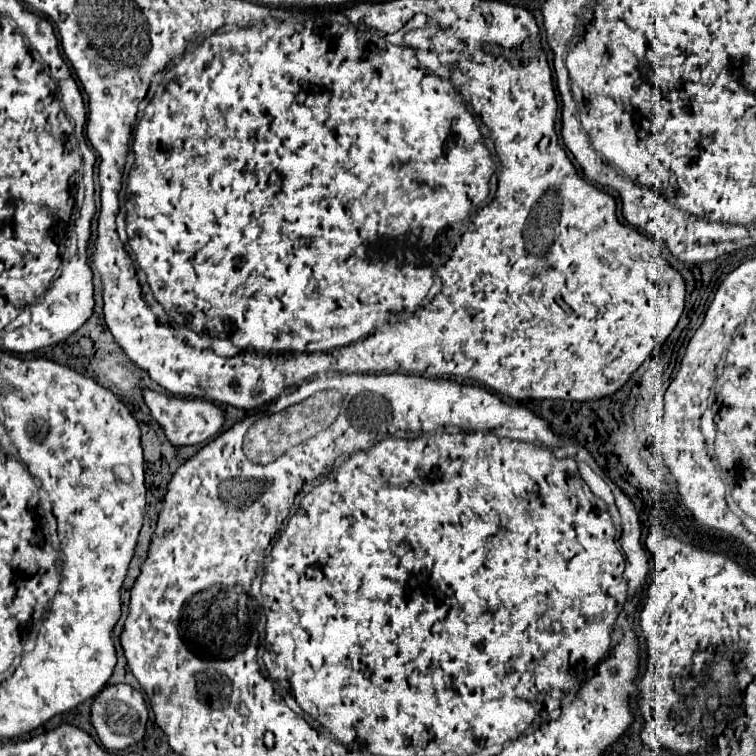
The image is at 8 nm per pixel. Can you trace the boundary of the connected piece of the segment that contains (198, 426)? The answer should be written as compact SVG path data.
M144 390L144 402L150 408L154 420L164 428L166 438L174 446L188 446L188 444L204 444L210 438L214 438L222 424L224 424L224 412L218 404L200 400L200 398L176 398L176 396L166 396L158 394L154 390Z

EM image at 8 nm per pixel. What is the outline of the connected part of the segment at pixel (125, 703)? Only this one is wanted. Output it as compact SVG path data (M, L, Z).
M116 684L106 686L92 704L92 726L98 732L98 738L102 746L110 752L120 752L130 748L134 742L140 742L146 734L146 722L148 722L148 706L144 702L144 696L134 690L128 684Z

